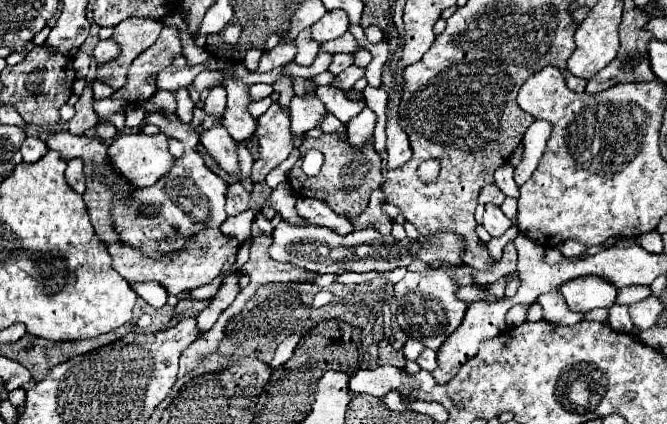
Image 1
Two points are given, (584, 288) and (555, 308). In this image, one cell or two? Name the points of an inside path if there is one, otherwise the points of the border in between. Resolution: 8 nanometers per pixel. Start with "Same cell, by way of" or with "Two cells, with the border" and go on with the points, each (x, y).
Two cells, with the border (560, 290), (561, 295), (564, 297), (565, 303), (568, 305), (568, 308), (572, 312), (586, 313)

